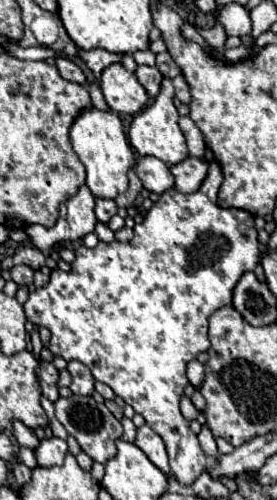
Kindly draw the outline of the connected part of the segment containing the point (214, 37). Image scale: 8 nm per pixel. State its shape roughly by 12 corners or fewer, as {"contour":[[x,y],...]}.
{"contour":[[219,24],[201,34],[213,48],[223,52],[227,34]]}

